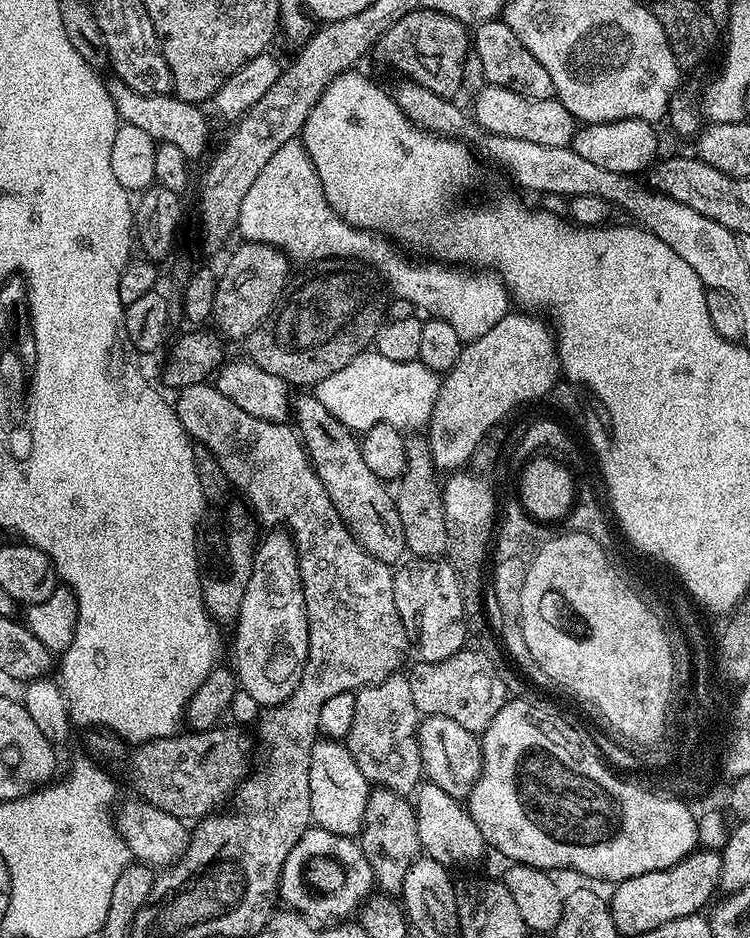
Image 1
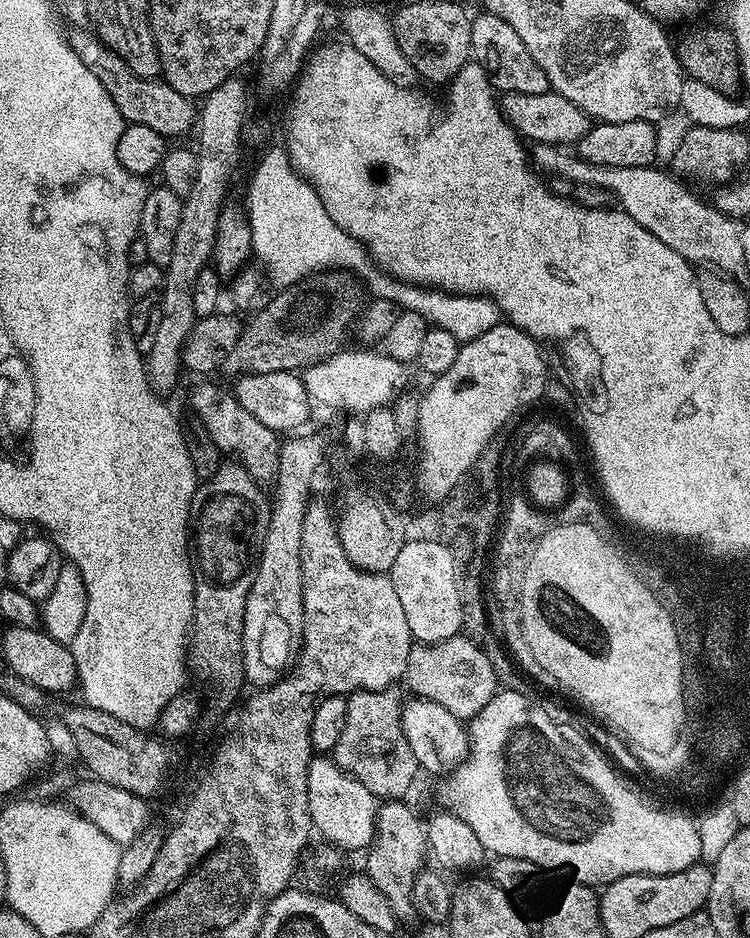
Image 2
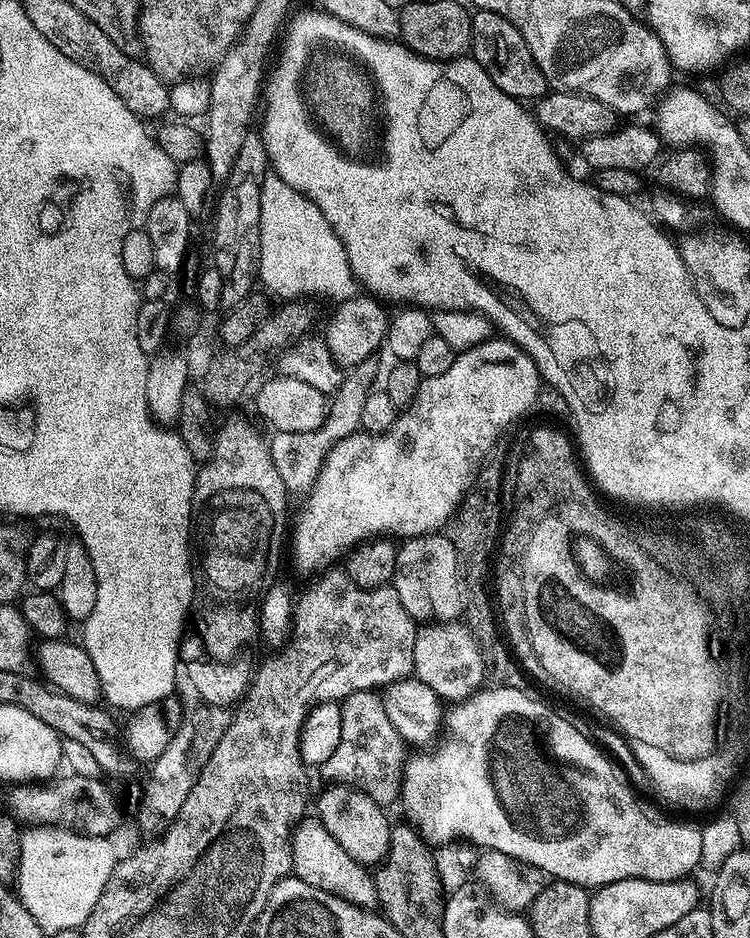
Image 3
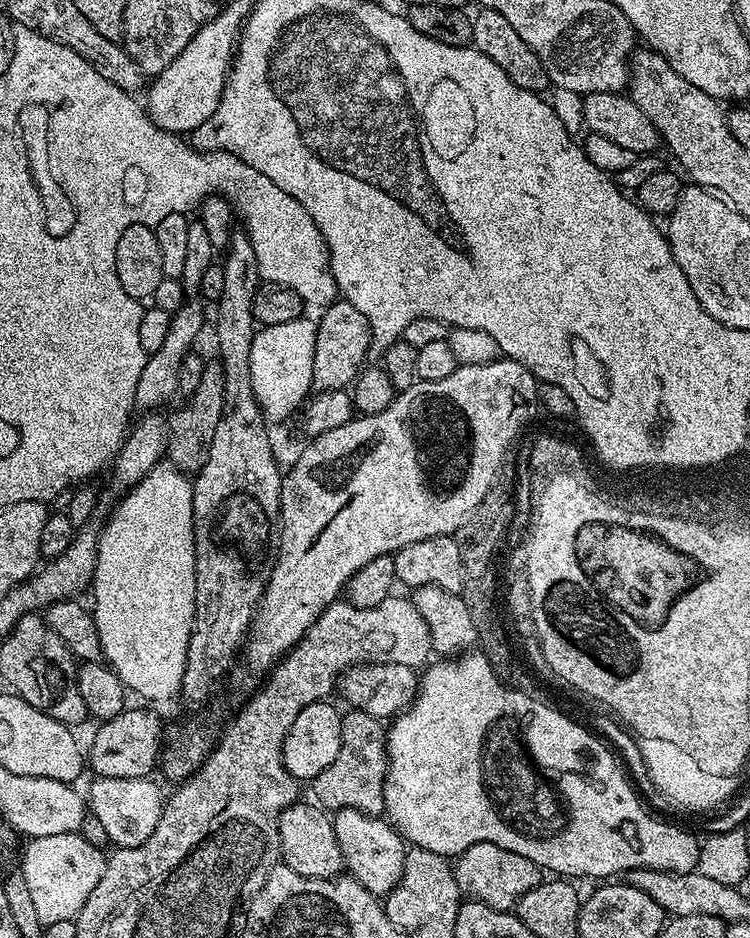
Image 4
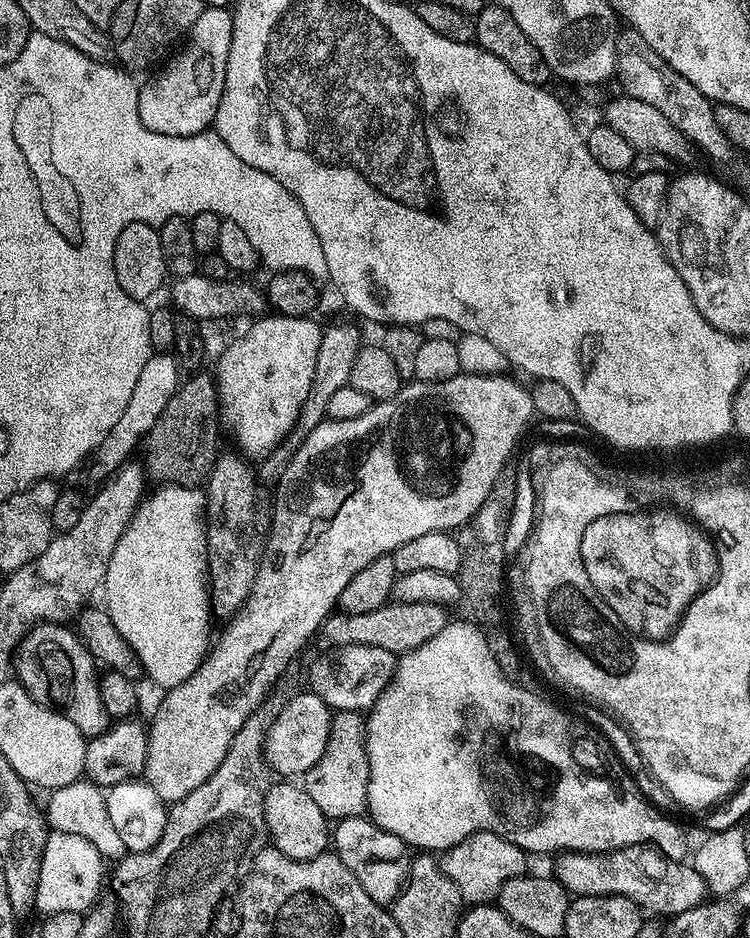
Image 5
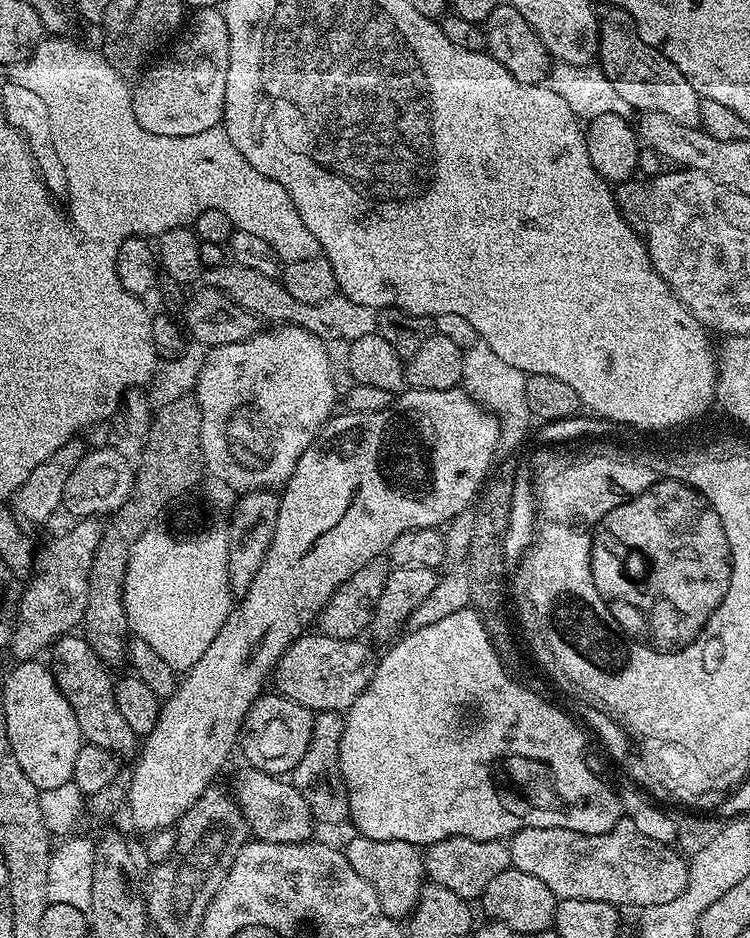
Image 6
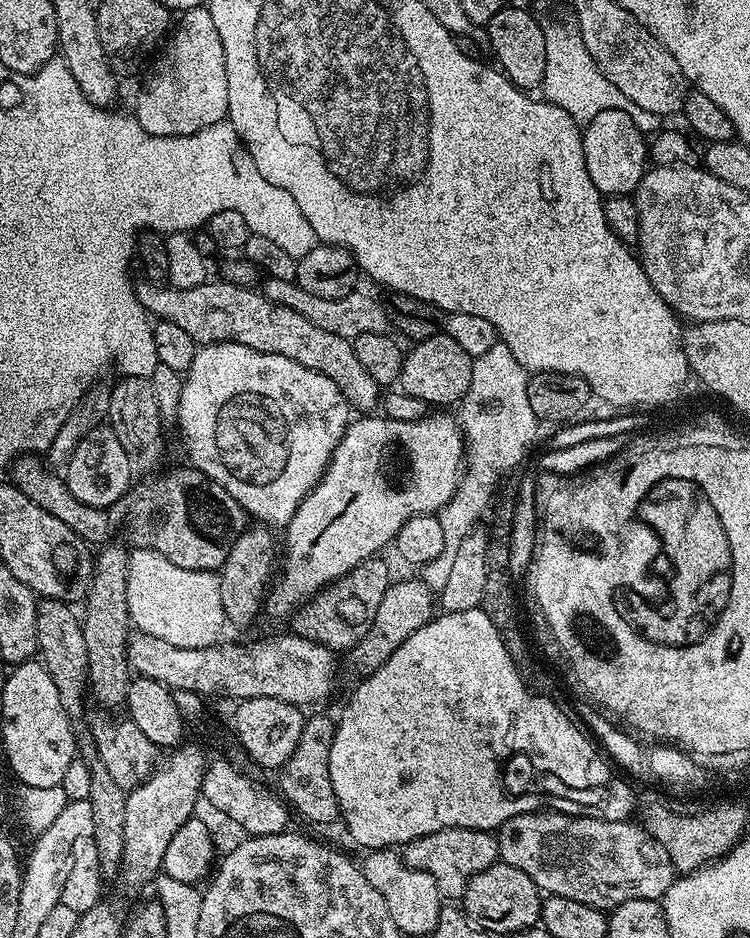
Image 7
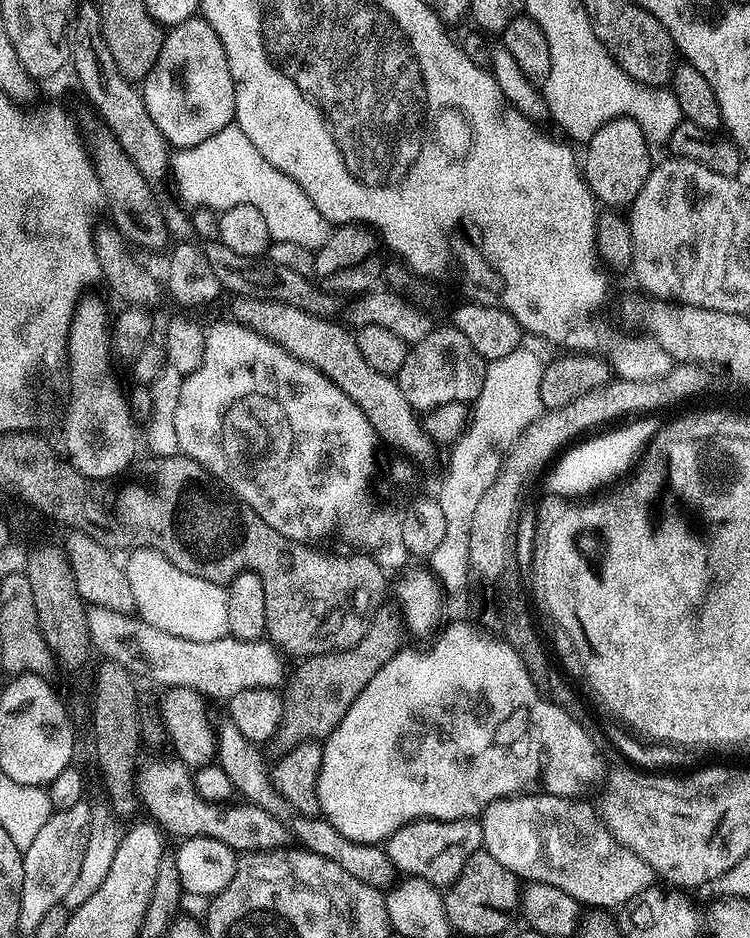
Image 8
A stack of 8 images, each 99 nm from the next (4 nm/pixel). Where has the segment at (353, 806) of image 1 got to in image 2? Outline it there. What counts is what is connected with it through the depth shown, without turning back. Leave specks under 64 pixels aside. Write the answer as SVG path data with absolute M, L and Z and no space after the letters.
M317 755L308 767L308 805L313 829L321 832L329 840L329 845L345 853L363 853L371 846L376 833L378 798L370 794L370 790L366 790L366 786L362 786L362 782L358 782L349 772L342 771L335 759L327 755Z

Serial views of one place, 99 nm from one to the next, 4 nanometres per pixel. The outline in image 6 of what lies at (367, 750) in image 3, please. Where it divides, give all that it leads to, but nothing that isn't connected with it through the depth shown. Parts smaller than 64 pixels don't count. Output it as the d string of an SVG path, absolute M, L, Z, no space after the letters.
M317 712L312 718L312 737L302 762L290 773L290 783L306 800L313 821L320 824L340 824L349 819L348 791L340 773L340 743L344 730L344 718L338 712Z

